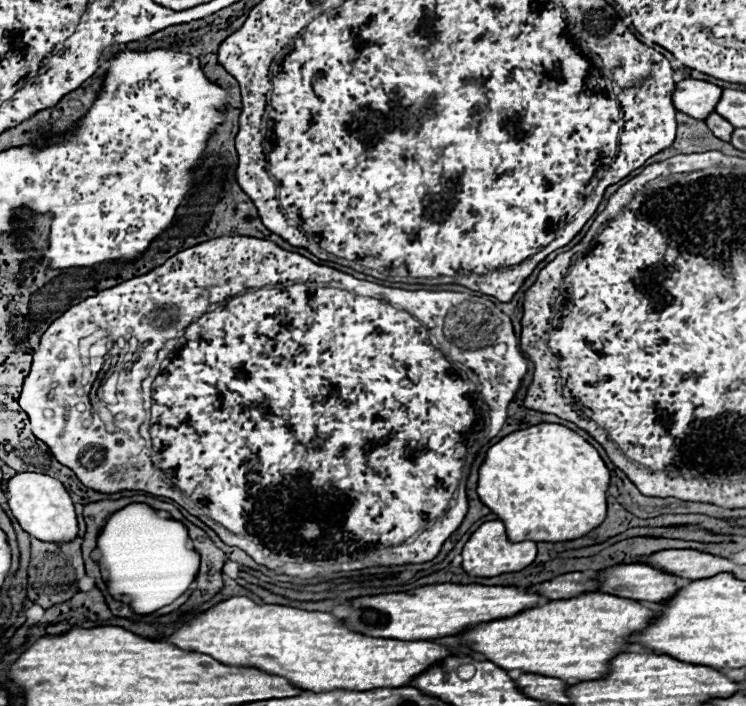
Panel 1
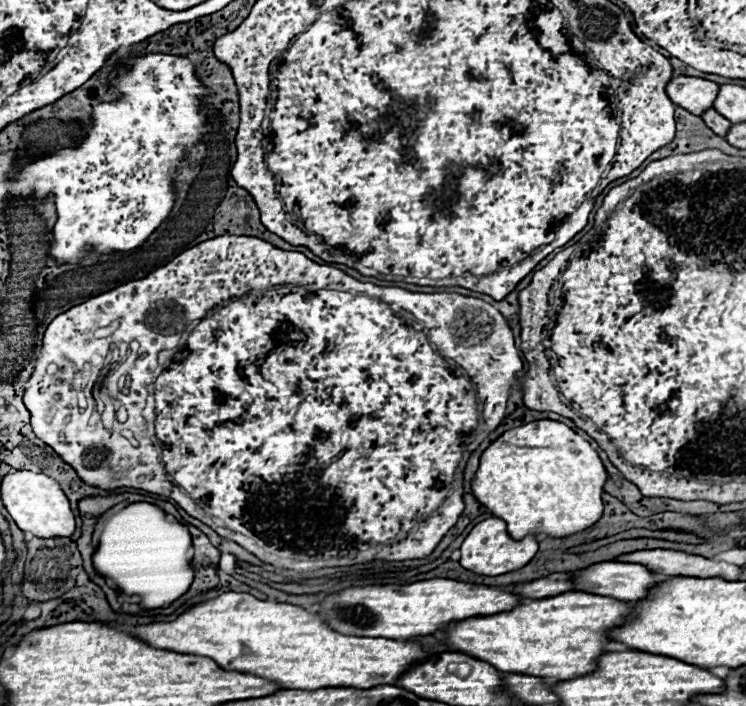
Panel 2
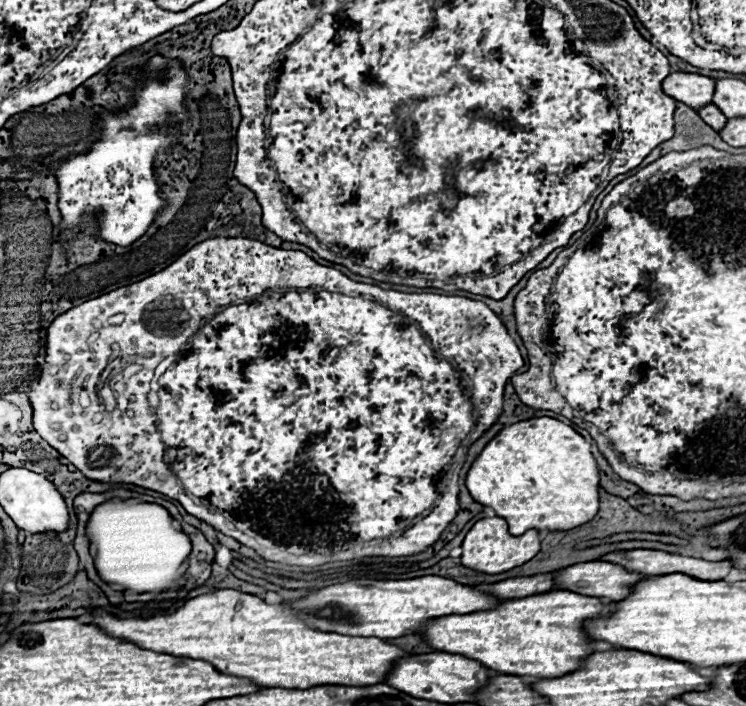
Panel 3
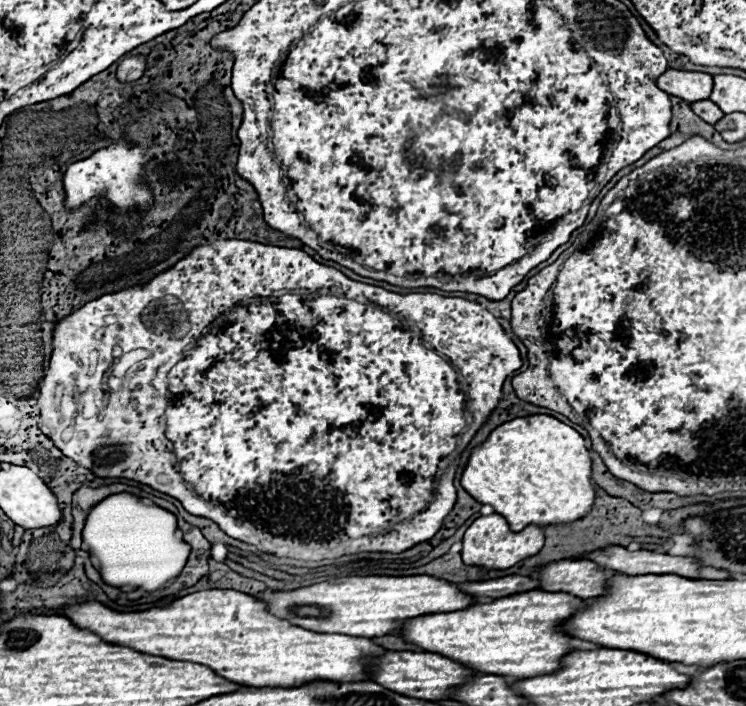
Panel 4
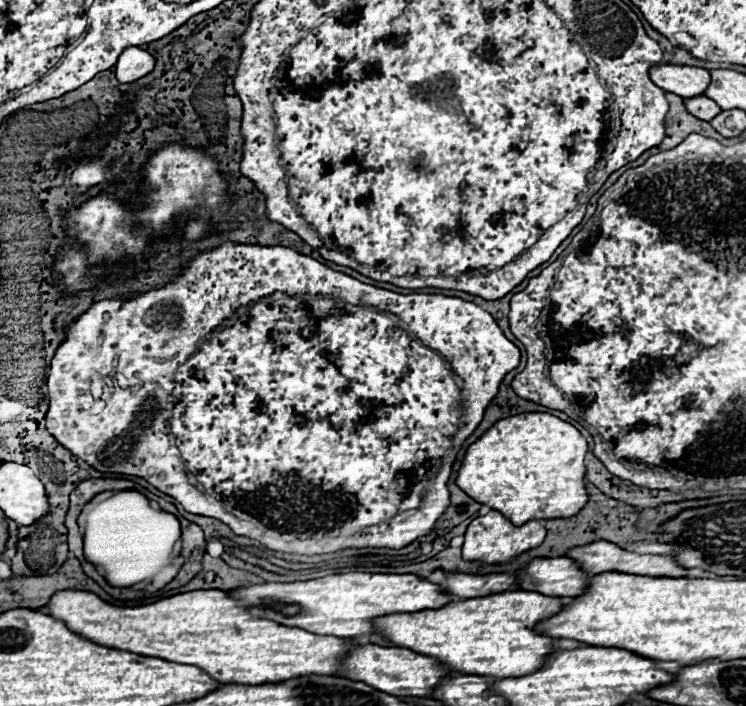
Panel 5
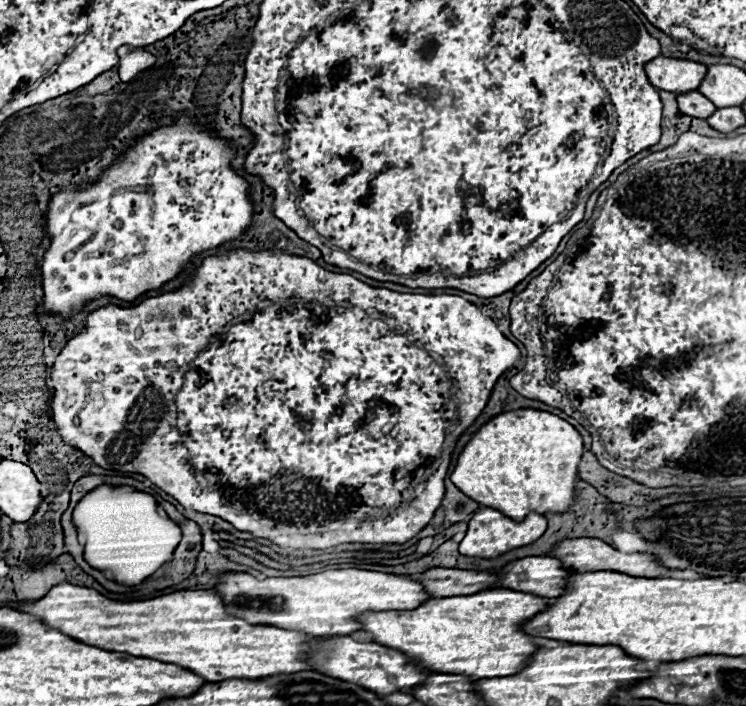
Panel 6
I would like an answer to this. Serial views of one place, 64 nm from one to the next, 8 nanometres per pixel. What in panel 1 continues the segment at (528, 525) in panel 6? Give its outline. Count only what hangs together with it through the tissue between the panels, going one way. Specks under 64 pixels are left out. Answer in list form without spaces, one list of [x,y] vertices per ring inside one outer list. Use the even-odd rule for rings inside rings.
[[[490,520],[484,522],[464,544],[462,548],[462,568],[470,574],[470,576],[500,576],[506,572],[520,572],[524,570],[528,564],[532,564],[536,558],[536,542],[526,540],[526,542],[510,542],[506,532],[504,532],[504,524],[500,520]]]

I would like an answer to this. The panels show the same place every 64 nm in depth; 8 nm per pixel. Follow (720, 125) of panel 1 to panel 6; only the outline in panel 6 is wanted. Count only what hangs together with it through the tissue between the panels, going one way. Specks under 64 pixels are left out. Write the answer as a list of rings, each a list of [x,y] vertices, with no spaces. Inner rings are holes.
[[[698,90],[686,92],[686,94],[678,94],[676,102],[678,102],[680,112],[684,112],[686,116],[708,118],[716,110],[716,106],[706,96],[702,96]]]

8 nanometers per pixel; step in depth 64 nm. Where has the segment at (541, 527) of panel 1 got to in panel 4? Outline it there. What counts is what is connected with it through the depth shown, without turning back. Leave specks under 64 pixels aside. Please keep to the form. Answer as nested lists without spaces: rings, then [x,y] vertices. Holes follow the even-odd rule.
[[[534,414],[524,418],[514,418],[490,432],[490,436],[472,450],[468,464],[462,472],[462,488],[480,504],[490,504],[498,514],[502,514],[512,530],[522,530],[528,524],[548,526],[560,522],[572,522],[588,514],[594,500],[594,484],[590,474],[590,450],[584,438],[568,424],[556,420],[548,414]]]

